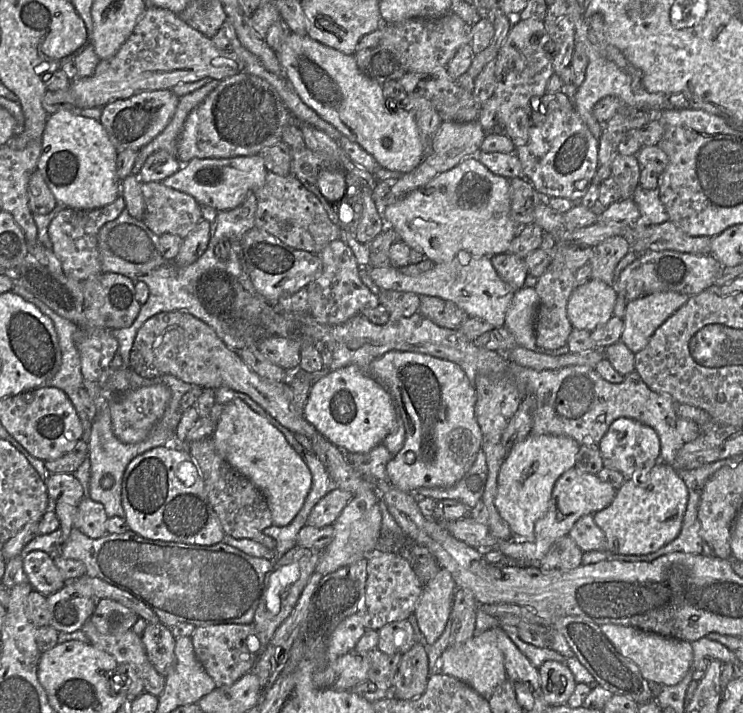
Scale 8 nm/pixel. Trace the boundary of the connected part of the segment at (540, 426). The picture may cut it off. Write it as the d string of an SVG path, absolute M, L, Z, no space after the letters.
M585 365L543 371L522 366L521 368L520 377L526 387L526 395L532 395L535 399L530 434L566 436L576 440L580 445L598 445L616 419L629 418L656 431L660 440L660 461L673 465L681 448L685 444L696 440L702 433L702 429L695 422L678 416L676 402L670 395L658 394L652 391L635 370L625 376L622 383L613 384L601 378L594 368Z

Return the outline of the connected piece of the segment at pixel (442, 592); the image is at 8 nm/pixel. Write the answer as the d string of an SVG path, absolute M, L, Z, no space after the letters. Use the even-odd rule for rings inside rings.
M440 569L437 575L424 584L421 596L415 608L415 616L426 644L433 644L446 628L456 592L456 583L446 569Z

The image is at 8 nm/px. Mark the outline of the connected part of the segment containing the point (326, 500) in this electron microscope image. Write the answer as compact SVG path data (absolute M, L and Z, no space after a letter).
M340 489L327 493L311 510L306 526L332 525L353 497L352 493Z

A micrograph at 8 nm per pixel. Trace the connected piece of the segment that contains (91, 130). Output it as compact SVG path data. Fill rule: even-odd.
M60 110L48 115L37 170L41 173L58 204L77 210L93 210L113 203L121 195L121 182L116 173L117 155L118 151L111 143L100 121L83 117L75 111Z

